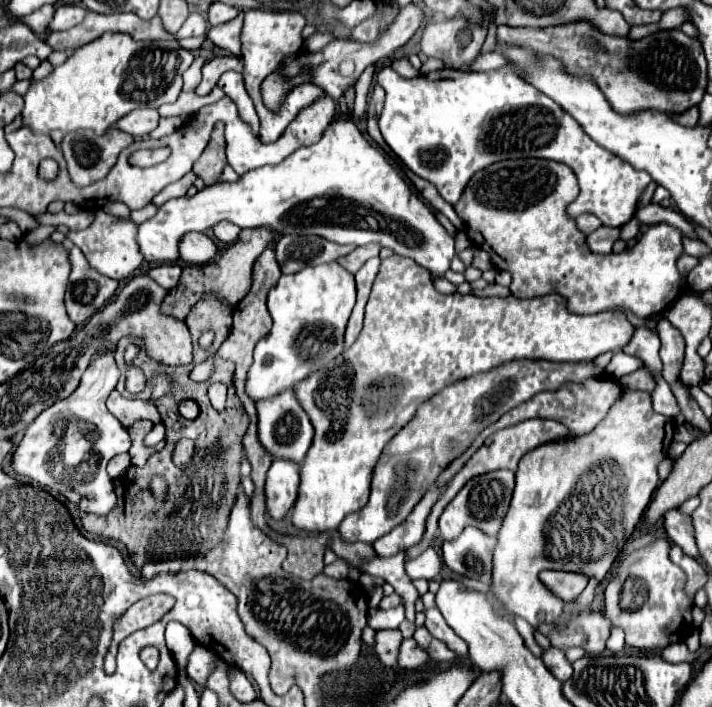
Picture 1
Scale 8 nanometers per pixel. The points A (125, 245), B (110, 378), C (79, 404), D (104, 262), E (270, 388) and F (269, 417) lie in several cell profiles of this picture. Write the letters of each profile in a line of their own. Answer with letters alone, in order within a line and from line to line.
A D
B C
E
F

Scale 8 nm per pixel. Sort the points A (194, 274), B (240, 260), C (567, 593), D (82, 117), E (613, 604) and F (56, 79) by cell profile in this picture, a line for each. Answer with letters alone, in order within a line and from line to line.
A B
C
D F
E

